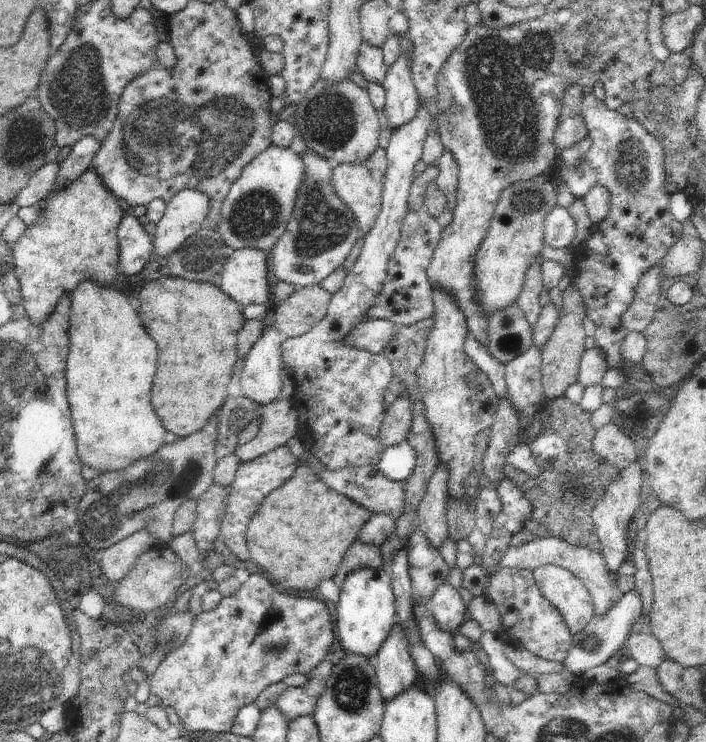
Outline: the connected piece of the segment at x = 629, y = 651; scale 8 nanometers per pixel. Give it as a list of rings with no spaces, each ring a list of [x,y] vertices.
[[[648,632],[629,636],[625,641],[624,649],[626,656],[619,670],[629,676],[636,672],[640,666],[650,666],[650,668],[657,669],[667,658],[660,642]]]

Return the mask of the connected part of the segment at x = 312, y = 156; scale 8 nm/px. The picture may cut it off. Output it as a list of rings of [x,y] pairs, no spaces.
[[[306,147],[299,153],[304,160],[304,180],[298,190],[294,210],[286,232],[270,251],[272,272],[279,281],[299,288],[320,284],[324,278],[343,266],[358,238],[359,224],[350,208],[332,188],[334,164]]]

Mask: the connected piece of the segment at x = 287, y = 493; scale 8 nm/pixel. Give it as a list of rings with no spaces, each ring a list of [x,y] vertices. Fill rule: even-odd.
[[[299,468],[295,474],[276,488],[261,504],[245,534],[248,542],[250,561],[256,564],[286,590],[311,591],[319,588],[324,580],[334,579],[344,560],[346,550],[356,540],[362,526],[370,520],[370,510],[356,504],[346,496],[330,489],[318,475],[308,468]]]

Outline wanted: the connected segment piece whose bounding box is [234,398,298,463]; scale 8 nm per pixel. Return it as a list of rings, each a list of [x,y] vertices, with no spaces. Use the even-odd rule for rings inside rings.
[[[276,398],[274,402],[263,406],[258,434],[243,446],[237,446],[234,454],[240,462],[246,462],[263,456],[297,436],[298,414],[291,399]]]

